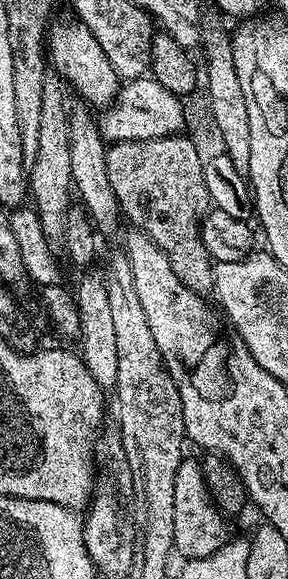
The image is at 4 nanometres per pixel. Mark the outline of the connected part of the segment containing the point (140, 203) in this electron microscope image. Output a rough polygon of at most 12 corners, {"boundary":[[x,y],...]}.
{"boundary":[[185,135],[107,146],[123,220],[194,293],[212,289],[200,238],[205,158]]}

